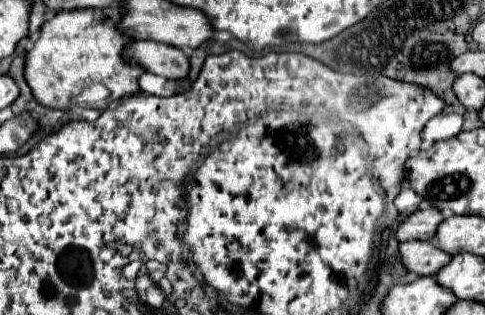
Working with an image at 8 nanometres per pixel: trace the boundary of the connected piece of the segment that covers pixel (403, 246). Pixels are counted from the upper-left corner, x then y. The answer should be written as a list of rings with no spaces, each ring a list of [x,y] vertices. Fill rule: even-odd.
[[[404,241],[400,243],[400,255],[408,271],[418,275],[434,275],[438,269],[448,265],[450,253],[438,249],[430,241]]]

